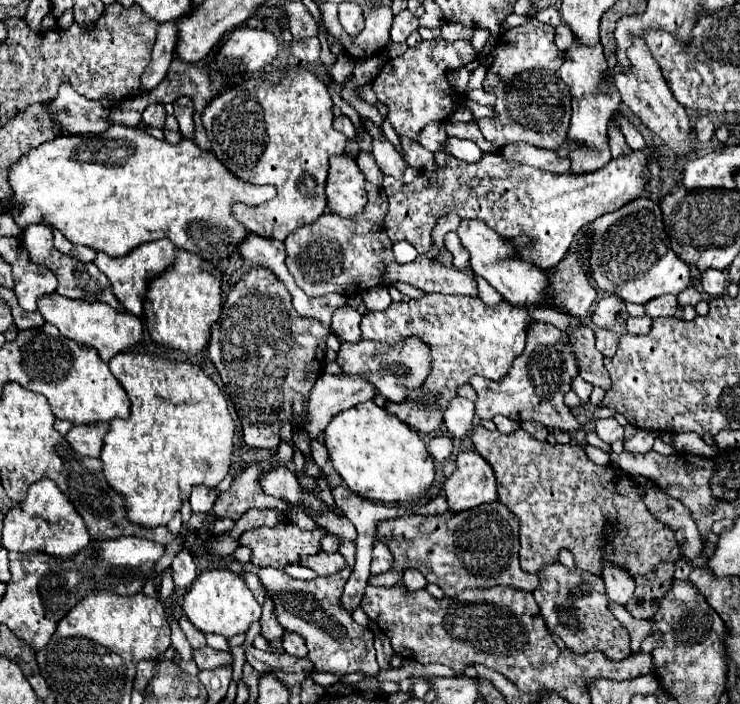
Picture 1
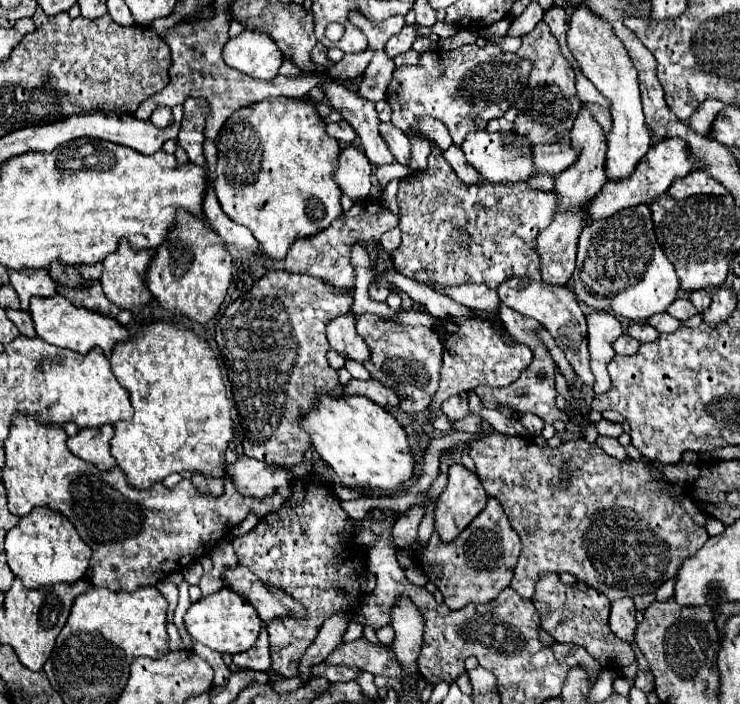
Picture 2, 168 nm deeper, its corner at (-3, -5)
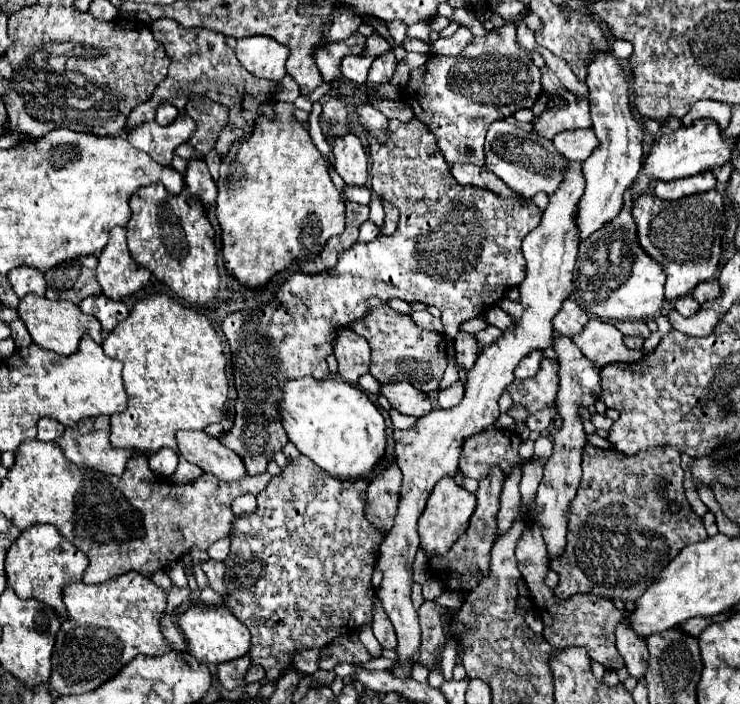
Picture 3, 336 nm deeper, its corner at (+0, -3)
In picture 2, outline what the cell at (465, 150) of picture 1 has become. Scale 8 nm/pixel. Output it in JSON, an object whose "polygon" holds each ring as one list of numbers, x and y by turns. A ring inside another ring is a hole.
{"polygon":[[474,131,466,135,462,143,462,151,466,155,466,161,472,167,476,167,486,177,486,181,492,183,504,183,504,181,520,183,534,173,534,165,530,161,530,143,516,131,498,131,498,133]]}

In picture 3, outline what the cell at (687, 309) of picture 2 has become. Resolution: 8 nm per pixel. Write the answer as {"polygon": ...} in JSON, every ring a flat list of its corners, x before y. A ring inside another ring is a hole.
{"polygon":[[685,295,685,297,681,297,681,299,675,301,675,309,677,309,683,317,691,317,691,315,697,313,699,303,697,303,691,295]]}

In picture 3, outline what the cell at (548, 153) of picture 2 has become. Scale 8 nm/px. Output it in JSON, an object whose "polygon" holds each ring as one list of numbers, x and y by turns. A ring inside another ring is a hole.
{"polygon":[[593,129,563,131,553,139,559,153,569,161,585,161,593,149,599,147,599,139]]}

